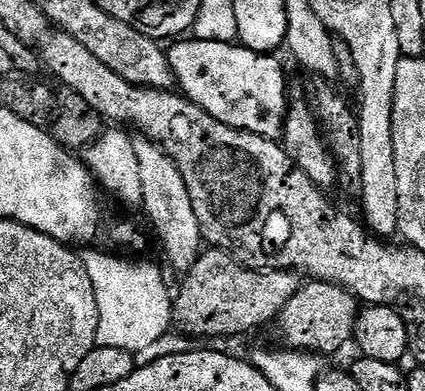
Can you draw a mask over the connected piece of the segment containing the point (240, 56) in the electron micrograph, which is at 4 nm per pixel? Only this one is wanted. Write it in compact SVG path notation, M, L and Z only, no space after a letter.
M180 38L173 48L167 49L168 61L176 75L179 91L193 100L202 111L226 122L226 126L246 130L250 134L265 136L267 140L279 141L284 134L284 116L288 112L290 95L284 81L284 68L272 54L261 54L233 42L206 42L195 38Z

